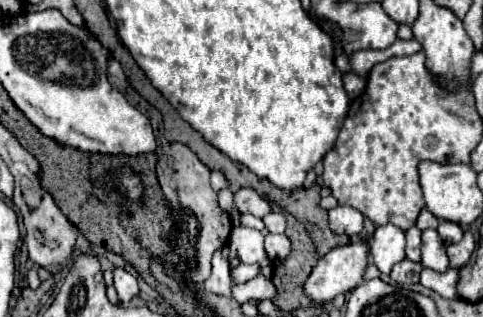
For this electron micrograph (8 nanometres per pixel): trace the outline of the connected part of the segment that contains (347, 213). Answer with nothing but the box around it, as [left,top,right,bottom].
[328,205,364,237]

